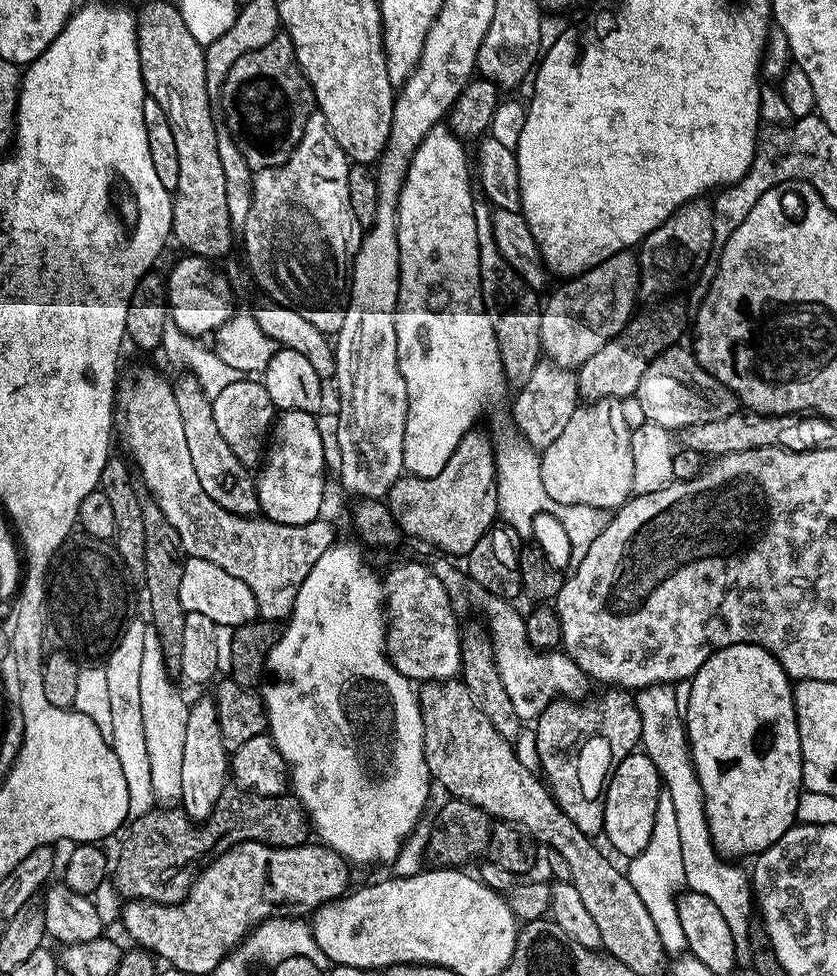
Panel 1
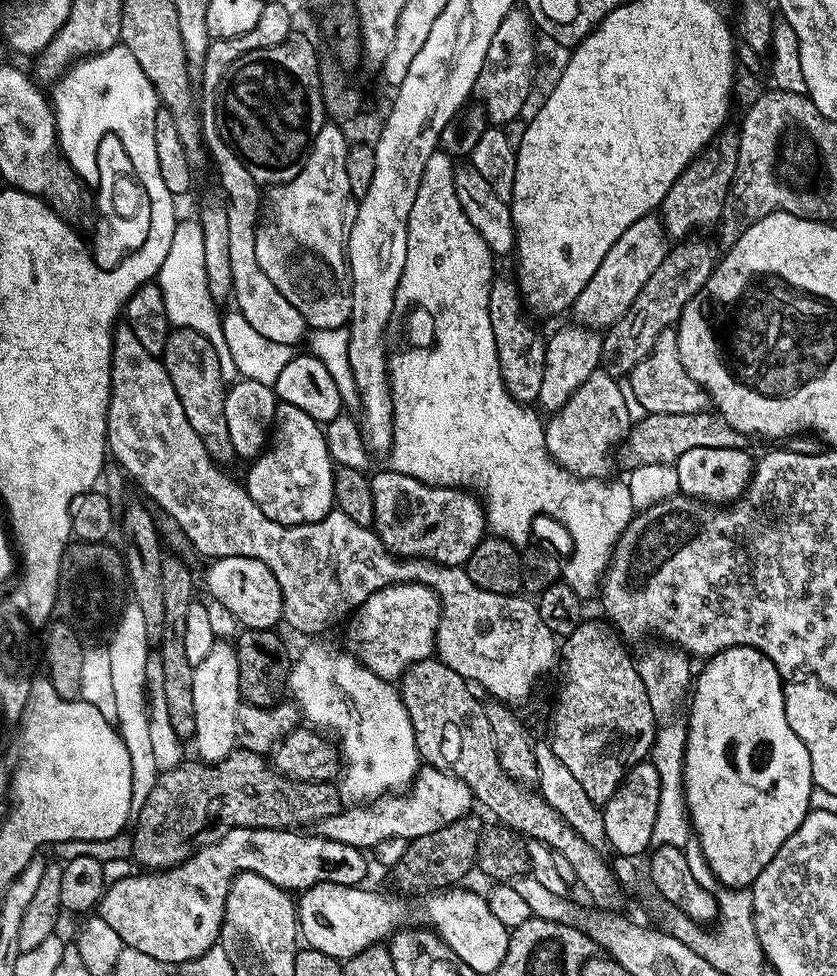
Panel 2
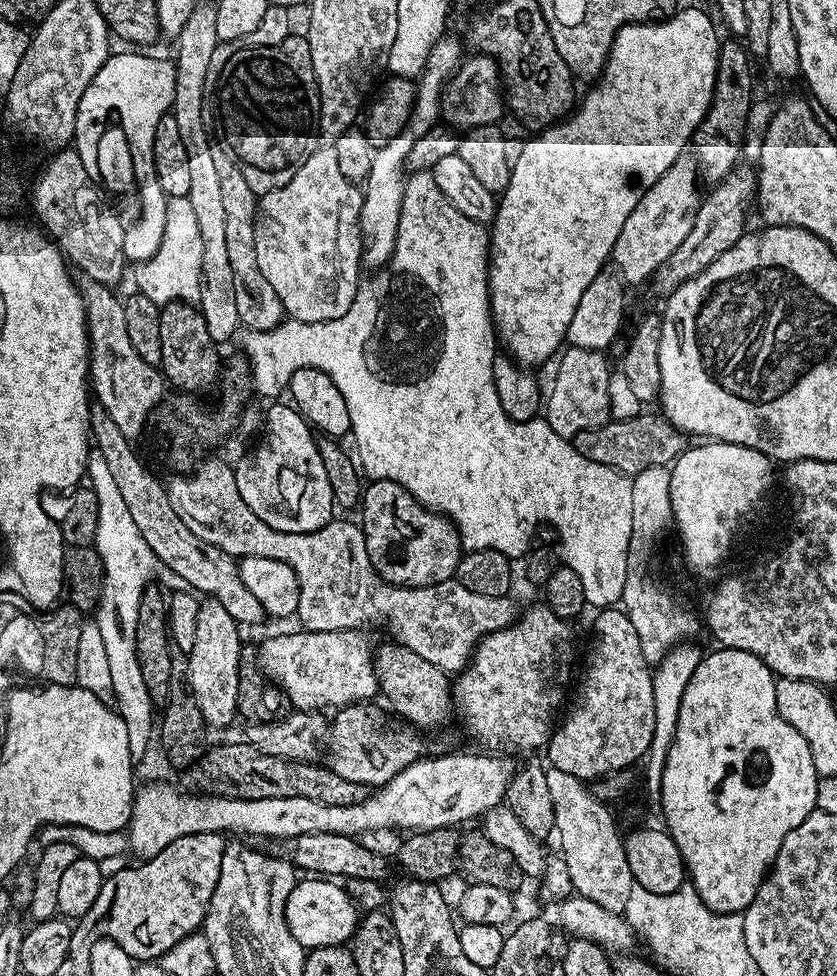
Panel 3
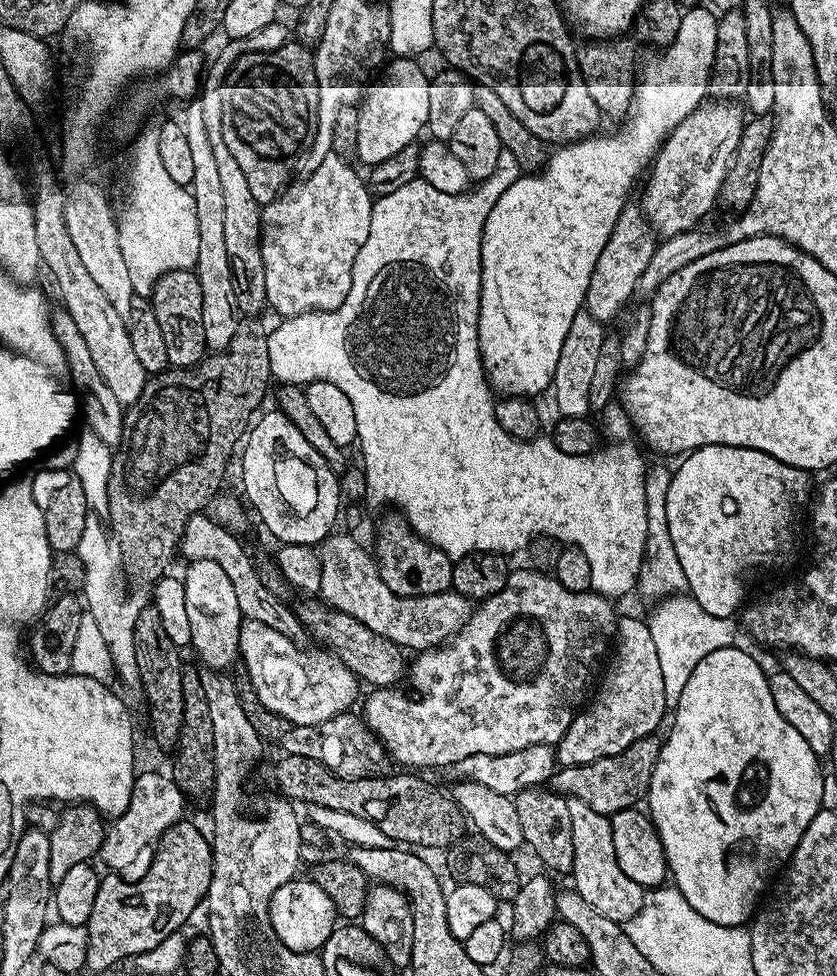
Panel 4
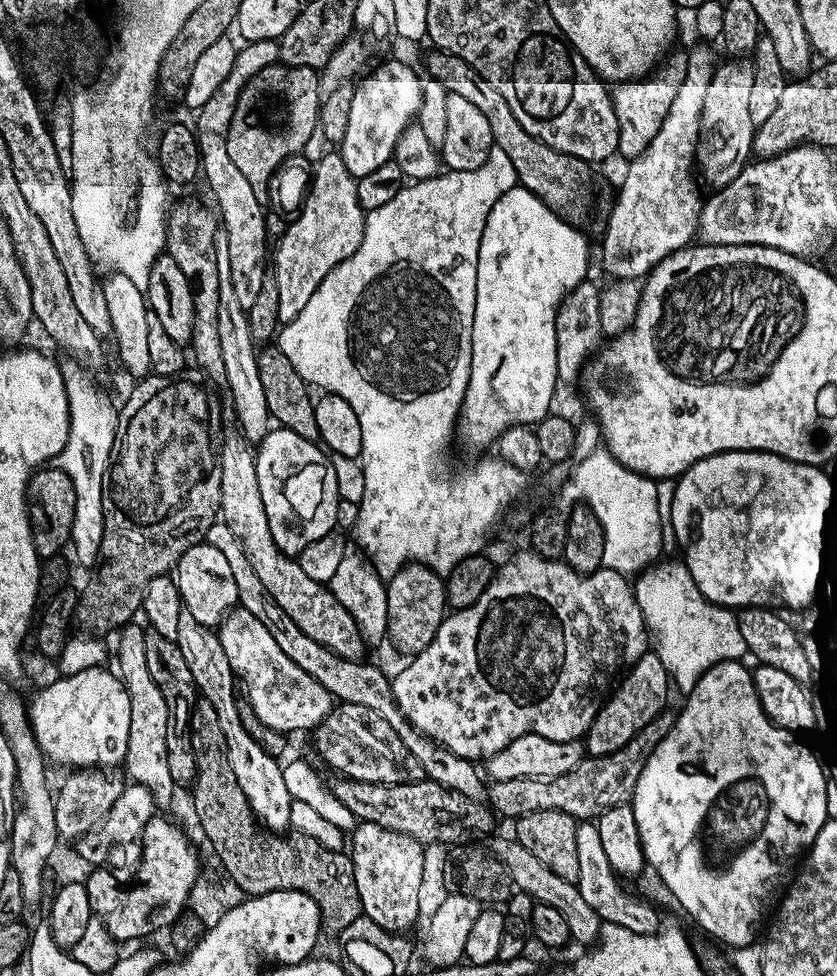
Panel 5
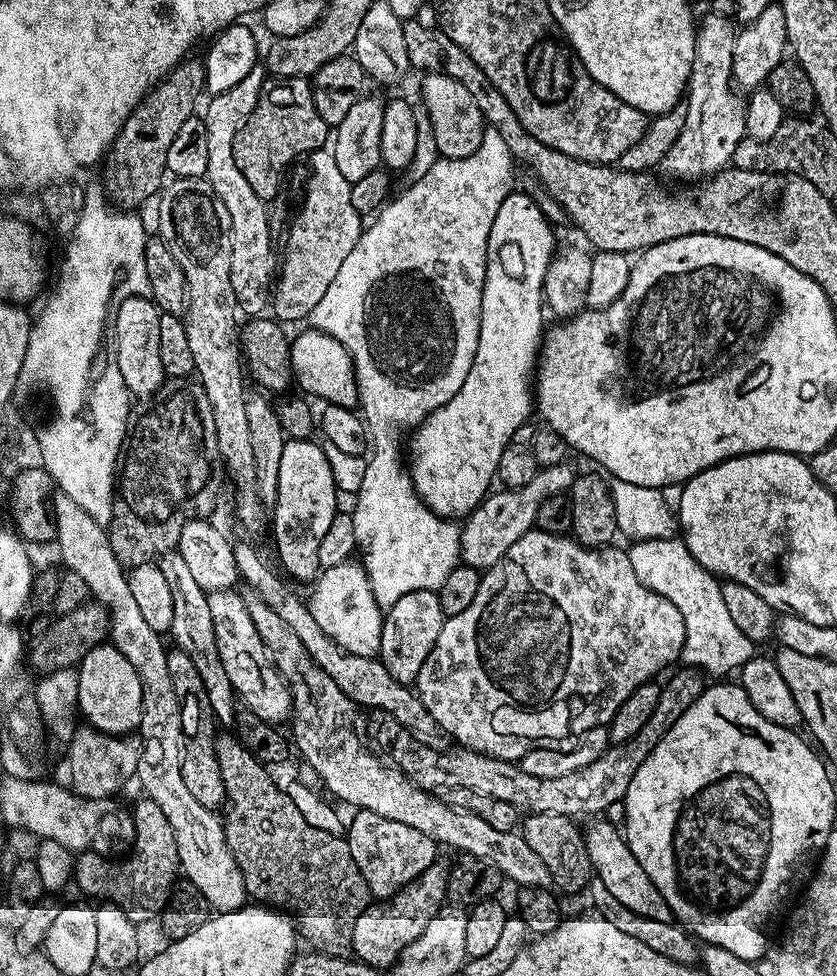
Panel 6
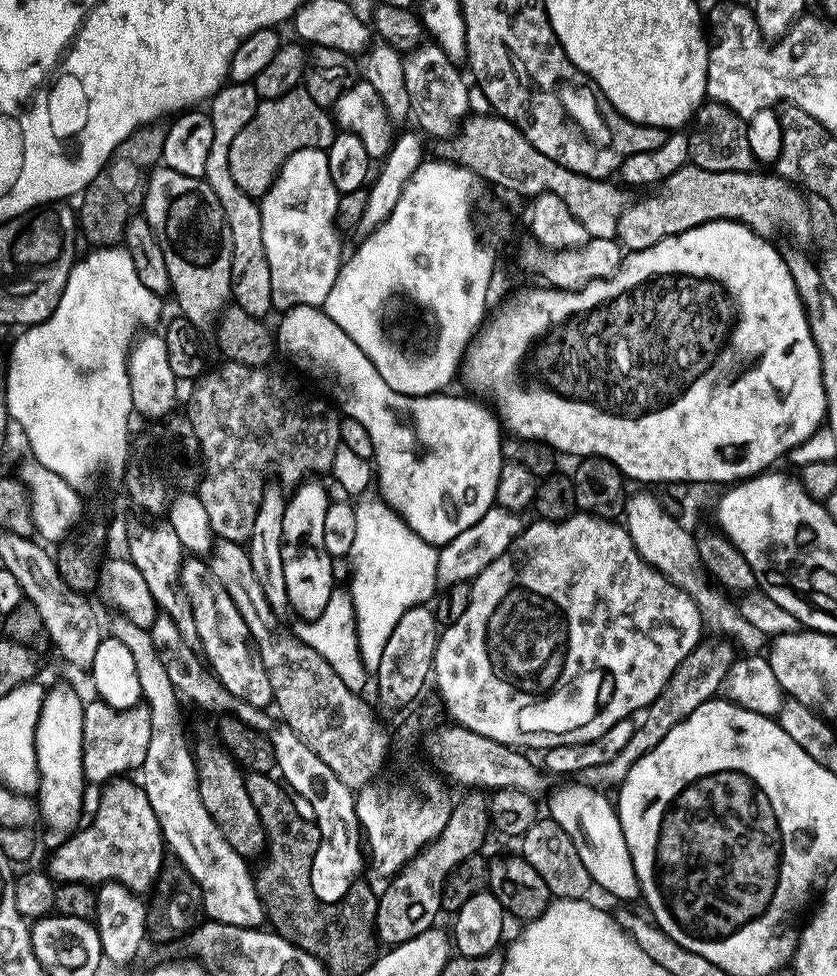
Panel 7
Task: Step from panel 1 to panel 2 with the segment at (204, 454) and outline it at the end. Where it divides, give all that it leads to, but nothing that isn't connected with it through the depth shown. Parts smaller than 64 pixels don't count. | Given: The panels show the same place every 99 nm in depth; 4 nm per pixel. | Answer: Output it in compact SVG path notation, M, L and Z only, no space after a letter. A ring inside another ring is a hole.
M180 326L176 329L168 333L162 357L164 369L166 374L170 374L170 382L174 382L174 390L178 390L178 402L182 402L182 410L186 410L190 426L194 426L194 434L202 438L206 450L217 464L228 466L231 460L237 459L237 454L232 449L230 430L226 430L226 383L219 368L217 345L211 344L204 337L205 333L195 327Z

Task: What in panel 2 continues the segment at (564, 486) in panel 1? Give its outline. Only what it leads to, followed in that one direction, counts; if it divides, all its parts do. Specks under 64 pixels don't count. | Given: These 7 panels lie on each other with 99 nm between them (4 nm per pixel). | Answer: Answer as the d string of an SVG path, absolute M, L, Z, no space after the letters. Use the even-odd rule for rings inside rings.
M597 370L591 372L586 378L586 382L582 382L582 386L578 386L578 390L574 394L570 394L568 401L555 414L549 415L552 417L547 417L544 425L544 437L546 438L548 453L567 472L573 472L575 476L607 477L611 473L608 471L612 468L612 460L614 464L614 449L628 434L630 427L628 404L630 405L630 400L625 389L623 387L620 389L615 383L619 384L607 371Z

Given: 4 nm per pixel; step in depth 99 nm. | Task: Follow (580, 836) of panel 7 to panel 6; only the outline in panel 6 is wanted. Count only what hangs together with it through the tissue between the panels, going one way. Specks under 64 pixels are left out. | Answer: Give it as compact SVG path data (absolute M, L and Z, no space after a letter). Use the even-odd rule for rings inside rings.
M605 820L599 822L592 825L584 834L587 856L591 860L595 877L602 880L607 891L632 912L660 923L673 923L672 911L662 898L662 894L658 893L657 887L651 882L646 870L642 869L642 864L634 858L633 852L629 849L617 825Z

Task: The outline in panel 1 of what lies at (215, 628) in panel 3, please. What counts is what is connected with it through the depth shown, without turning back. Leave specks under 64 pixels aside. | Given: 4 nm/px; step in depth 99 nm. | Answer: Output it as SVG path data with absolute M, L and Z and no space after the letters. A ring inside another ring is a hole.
M215 699L200 700L188 710L185 753L182 761L182 790L180 800L183 811L197 822L208 819L218 798L223 794L230 780L230 748L224 742L224 735L218 722Z

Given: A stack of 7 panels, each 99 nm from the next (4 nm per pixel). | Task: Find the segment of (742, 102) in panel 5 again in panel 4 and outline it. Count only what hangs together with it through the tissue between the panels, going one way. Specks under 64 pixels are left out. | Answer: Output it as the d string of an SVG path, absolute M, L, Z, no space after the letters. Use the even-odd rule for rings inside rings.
M705 100L695 108L686 119L675 127L671 135L656 153L649 174L640 208L649 227L661 237L677 236L697 227L700 220L717 204L721 186L728 174L729 166L741 141L742 130L746 123L743 107L733 101Z

